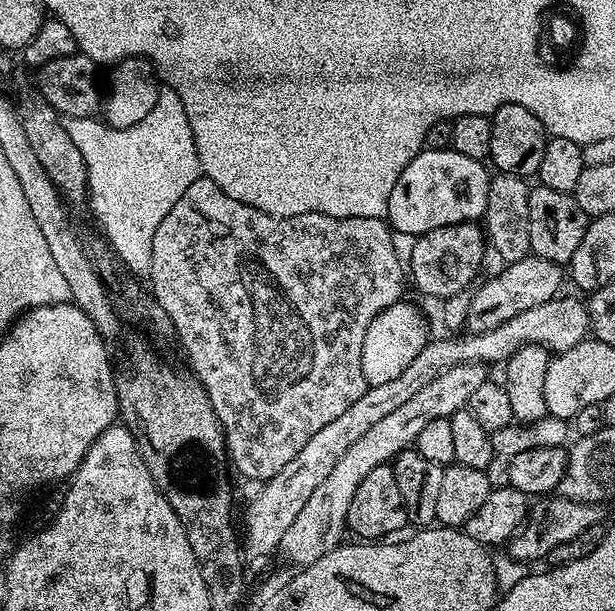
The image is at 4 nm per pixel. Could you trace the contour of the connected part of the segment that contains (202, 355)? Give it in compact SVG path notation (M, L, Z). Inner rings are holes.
M201 178L184 191L180 200L165 215L156 229L152 243L151 268L148 273L148 284L158 305L168 314L174 327L173 335L178 336L186 356L190 359L189 367L204 386L208 398L212 402L218 421L222 424L222 433L226 435L228 460L233 471L247 480L270 480L300 450L312 434L324 430L328 422L333 422L357 402L366 393L367 382L362 369L362 351L364 350L364 334L368 334L368 326L376 314L388 310L388 306L399 303L402 296L402 272L404 276L404 260L398 257L396 239L389 223L383 218L332 218L328 214L313 212L299 216L273 216L264 214L264 210L256 210L244 202L236 202L236 198L228 198L216 182Z

